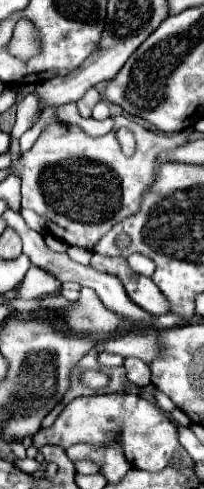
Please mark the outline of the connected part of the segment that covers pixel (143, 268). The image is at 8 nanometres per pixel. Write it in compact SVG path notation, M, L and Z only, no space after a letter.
M132 254L128 258L128 264L138 274L144 274L144 276L152 276L154 274L154 262L144 254Z

